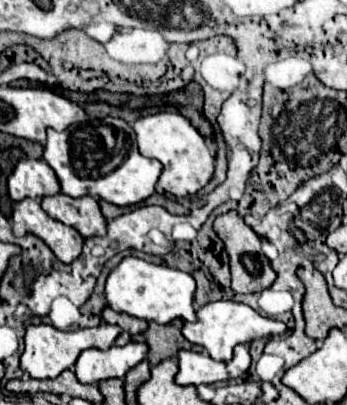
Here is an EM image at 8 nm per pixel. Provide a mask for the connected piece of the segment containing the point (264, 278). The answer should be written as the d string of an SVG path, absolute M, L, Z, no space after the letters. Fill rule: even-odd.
M228 211L224 215L218 215L214 219L214 231L216 235L222 239L226 253L230 257L230 273L232 273L232 289L236 293L260 293L264 289L268 289L274 279L276 273L270 267L270 261L266 259L266 255L262 253L260 247L260 237L244 223L244 219L236 213L236 211Z

